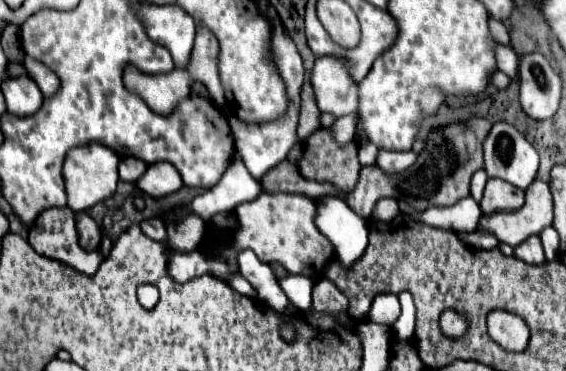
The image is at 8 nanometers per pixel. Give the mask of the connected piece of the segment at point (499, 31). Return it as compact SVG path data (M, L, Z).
M490 18L490 32L492 32L496 42L500 42L504 46L510 46L510 36L508 36L508 30L506 30L506 26L502 22Z

